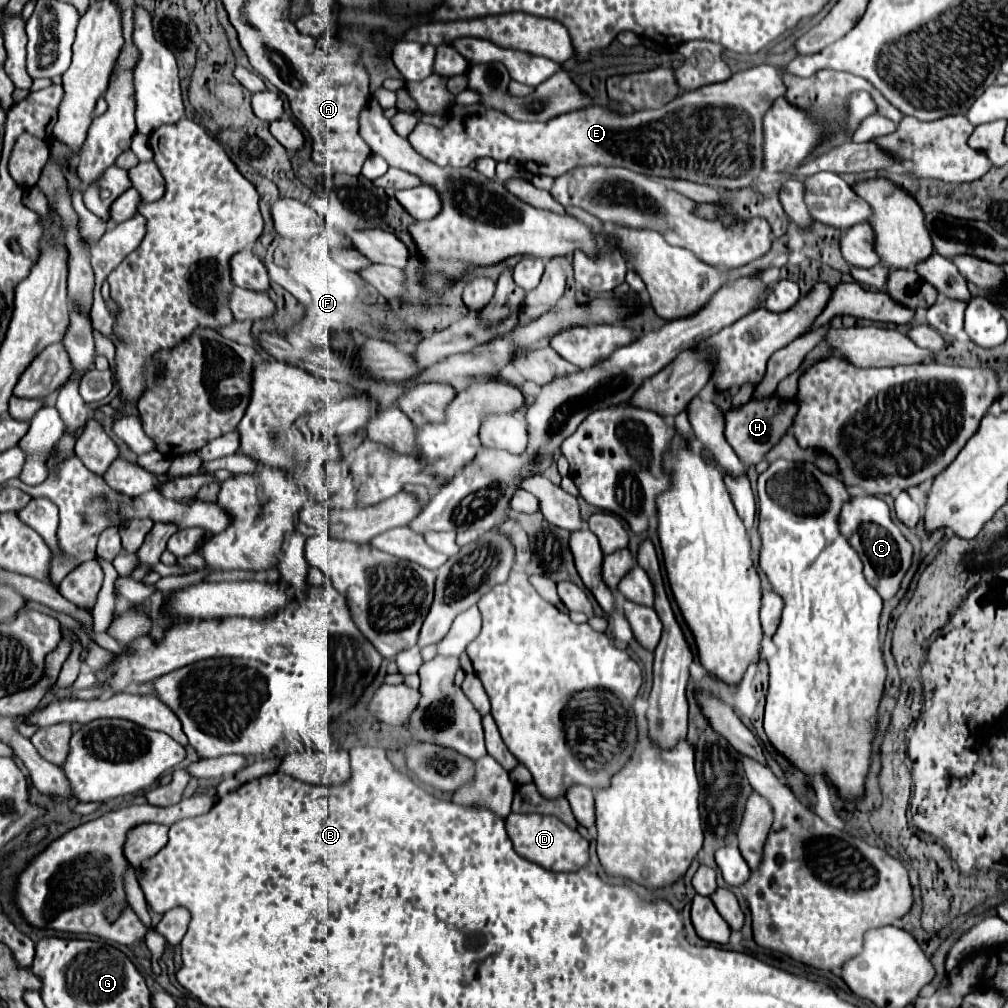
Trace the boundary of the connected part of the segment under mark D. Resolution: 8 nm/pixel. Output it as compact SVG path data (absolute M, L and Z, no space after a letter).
M508 815L506 831L518 855L546 867L548 871L580 871L588 865L588 841L552 815Z

